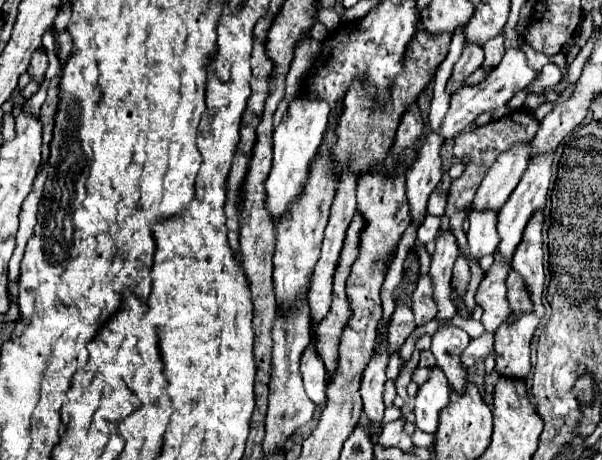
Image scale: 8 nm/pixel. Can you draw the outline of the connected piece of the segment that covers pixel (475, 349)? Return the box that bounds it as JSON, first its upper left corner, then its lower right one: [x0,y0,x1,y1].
[461,332,493,368]

